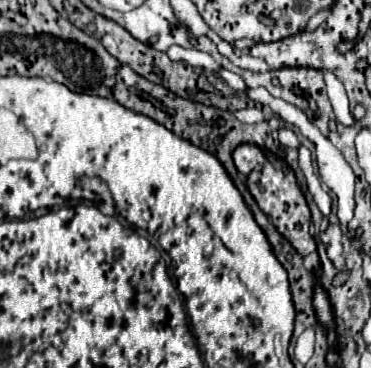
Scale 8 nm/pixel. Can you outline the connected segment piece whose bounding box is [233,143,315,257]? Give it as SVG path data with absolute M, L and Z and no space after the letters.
M243 143L233 151L233 161L239 173L243 173L247 177L247 189L251 191L251 195L255 197L259 209L263 213L267 213L267 217L271 219L271 223L275 225L275 229L303 255L307 257L309 253L315 253L315 239L309 235L309 223L311 223L311 211L307 207L305 195L301 191L301 187L297 185L295 173L291 171L291 167L285 165L285 169L281 167L283 161L275 155L265 153L261 147L253 145L253 143Z

